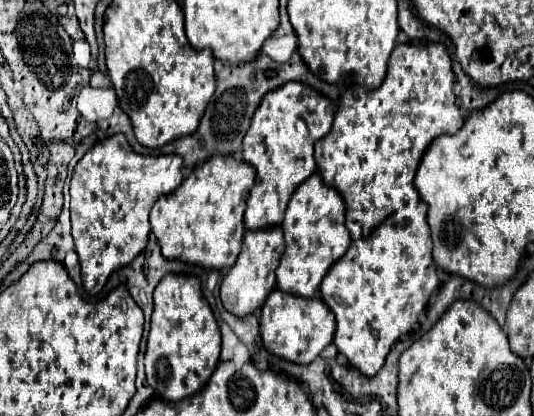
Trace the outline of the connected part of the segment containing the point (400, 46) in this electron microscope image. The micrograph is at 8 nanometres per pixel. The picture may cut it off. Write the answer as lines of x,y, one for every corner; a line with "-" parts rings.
397,43
389,57
387,77
383,79
379,89
369,91
365,87
353,85
343,93
331,131
315,143
315,161
317,161
317,171
325,181
325,185
337,189
345,201
347,207
345,225
353,239
369,237
369,233
377,225
381,225
385,217
389,217
389,213
397,211
401,205
419,201
419,193
413,185
413,179
425,149
435,137
445,133
453,135
463,125
461,109
455,103
453,83
455,77
451,69
451,57
445,45
431,43
421,47
421,45

